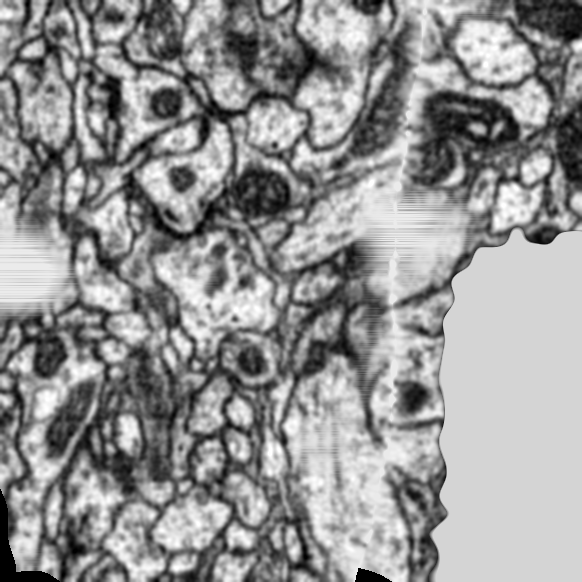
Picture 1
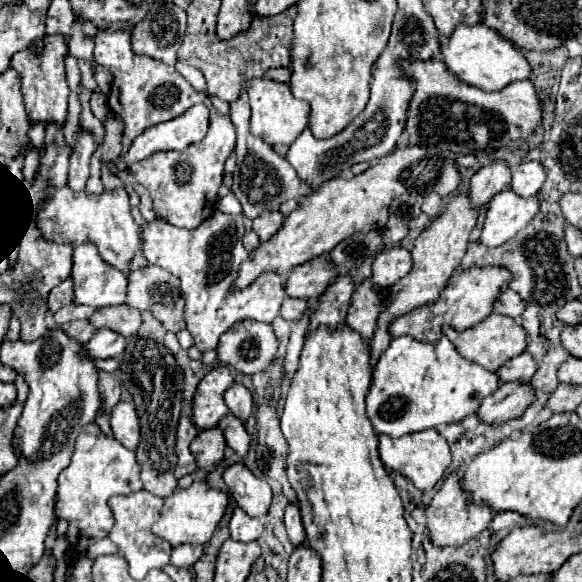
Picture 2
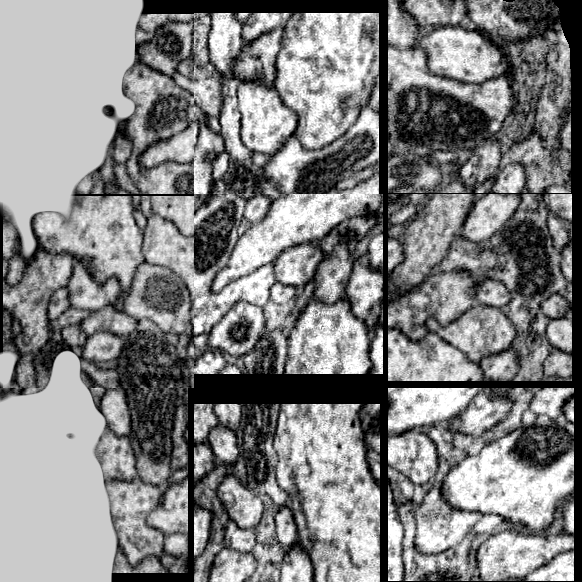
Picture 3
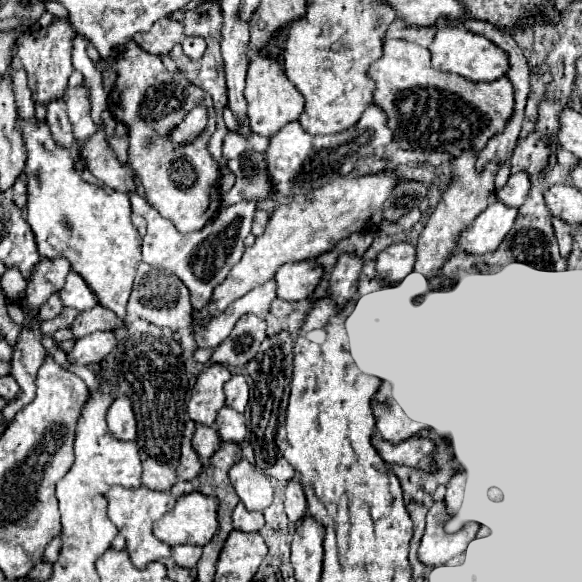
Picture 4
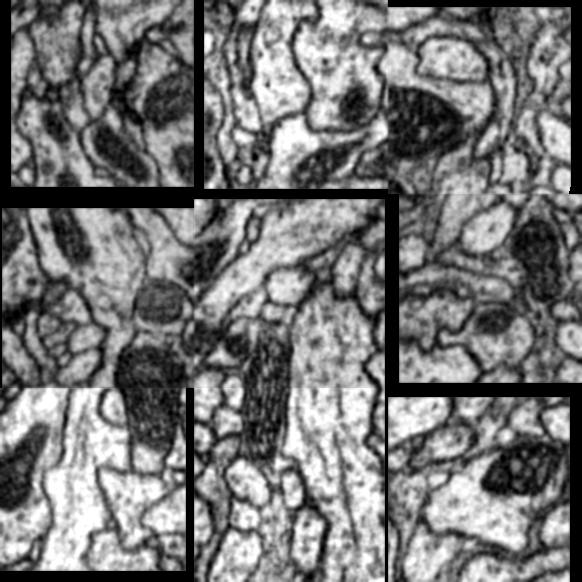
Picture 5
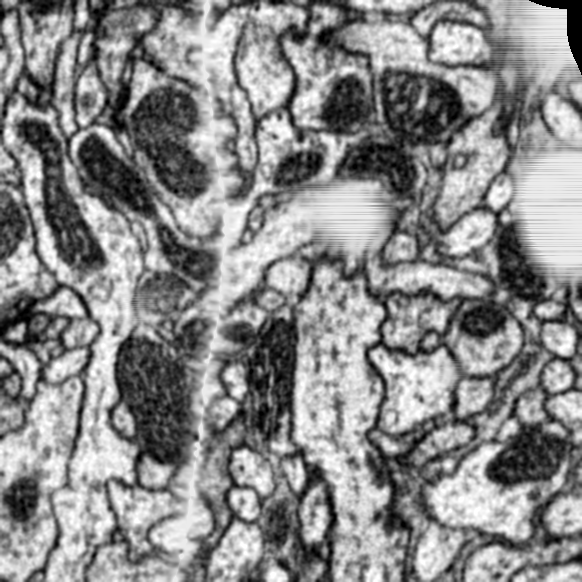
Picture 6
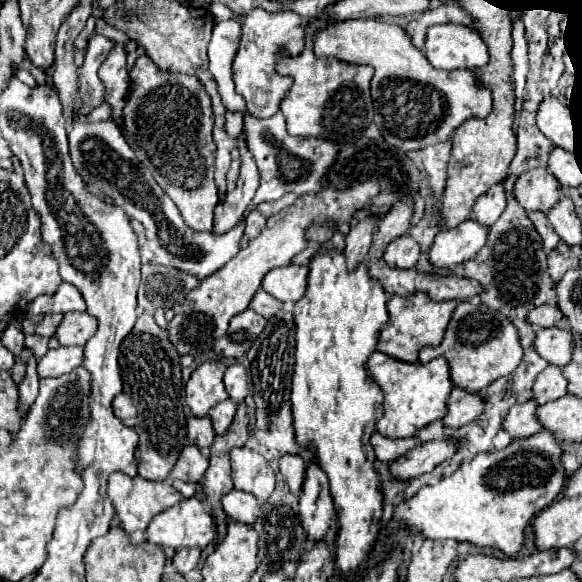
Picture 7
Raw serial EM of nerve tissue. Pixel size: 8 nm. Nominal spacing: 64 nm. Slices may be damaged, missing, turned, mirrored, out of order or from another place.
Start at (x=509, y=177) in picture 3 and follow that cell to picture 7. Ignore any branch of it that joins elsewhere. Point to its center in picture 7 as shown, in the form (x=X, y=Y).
(x=490, y=206)

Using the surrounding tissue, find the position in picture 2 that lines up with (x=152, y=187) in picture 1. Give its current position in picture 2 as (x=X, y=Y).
(x=153, y=179)

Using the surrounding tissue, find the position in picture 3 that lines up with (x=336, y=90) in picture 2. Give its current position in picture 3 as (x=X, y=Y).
(x=326, y=102)

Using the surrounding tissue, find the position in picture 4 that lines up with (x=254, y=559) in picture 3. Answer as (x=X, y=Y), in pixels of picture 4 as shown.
(x=263, y=544)

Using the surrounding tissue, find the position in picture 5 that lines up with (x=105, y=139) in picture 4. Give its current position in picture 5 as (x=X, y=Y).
(x=116, y=132)

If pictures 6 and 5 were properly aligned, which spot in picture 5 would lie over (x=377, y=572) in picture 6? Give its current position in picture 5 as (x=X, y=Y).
(x=374, y=578)

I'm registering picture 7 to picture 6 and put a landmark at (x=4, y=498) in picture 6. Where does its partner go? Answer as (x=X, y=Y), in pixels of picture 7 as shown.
(x=4, y=492)

